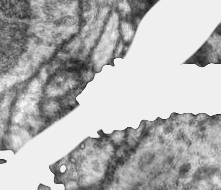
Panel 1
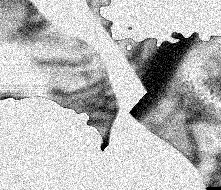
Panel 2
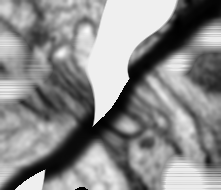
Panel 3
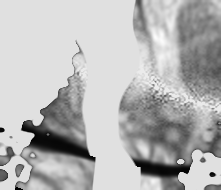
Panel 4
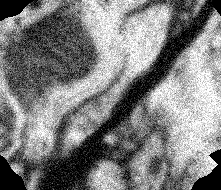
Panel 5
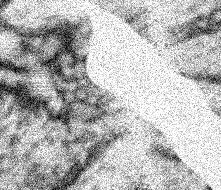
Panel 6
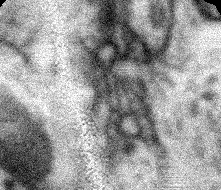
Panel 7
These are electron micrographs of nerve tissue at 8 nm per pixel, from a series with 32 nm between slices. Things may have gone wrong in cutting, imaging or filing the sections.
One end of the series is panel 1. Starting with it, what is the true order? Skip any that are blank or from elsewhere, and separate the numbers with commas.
1, 4, 3, 7, 5, 6, 2

